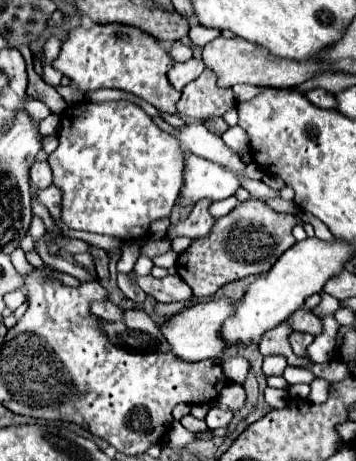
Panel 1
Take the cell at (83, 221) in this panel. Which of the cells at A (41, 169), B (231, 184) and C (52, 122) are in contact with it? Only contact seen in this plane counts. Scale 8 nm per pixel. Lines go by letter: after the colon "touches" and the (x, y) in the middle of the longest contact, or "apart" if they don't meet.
A: touches (51, 171)
B: touches (182, 174)
C: touches (60, 124)

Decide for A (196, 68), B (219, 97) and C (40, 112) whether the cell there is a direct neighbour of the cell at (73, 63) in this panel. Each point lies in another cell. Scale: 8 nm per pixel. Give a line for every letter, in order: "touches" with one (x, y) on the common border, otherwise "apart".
A: touches (170, 82)
B: touches (176, 102)
C: apart

